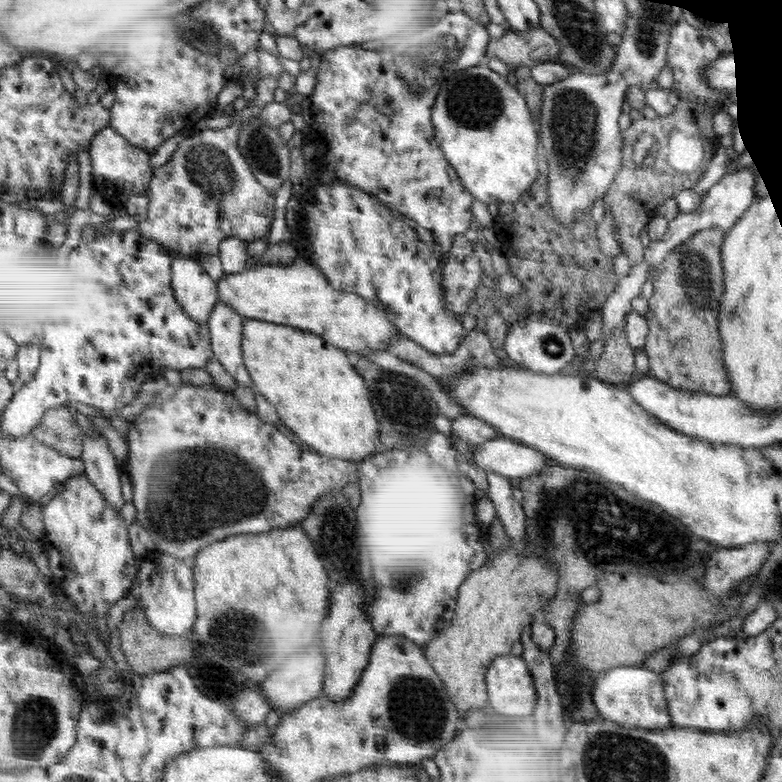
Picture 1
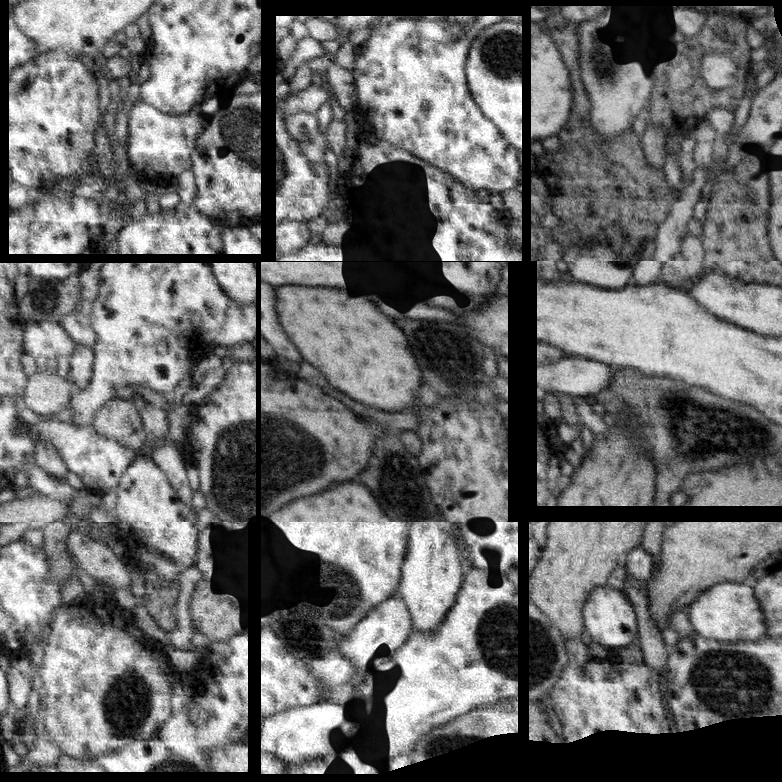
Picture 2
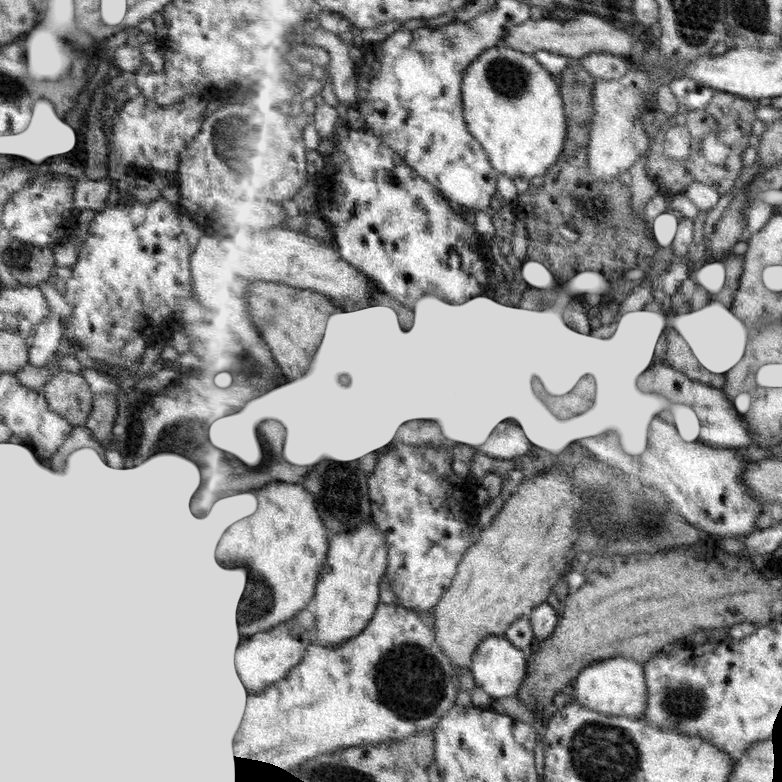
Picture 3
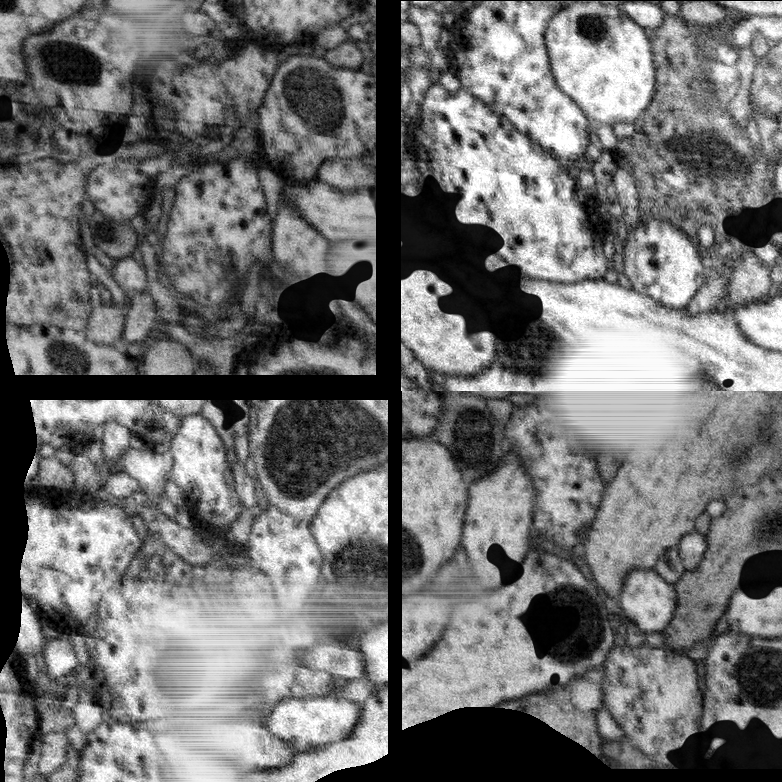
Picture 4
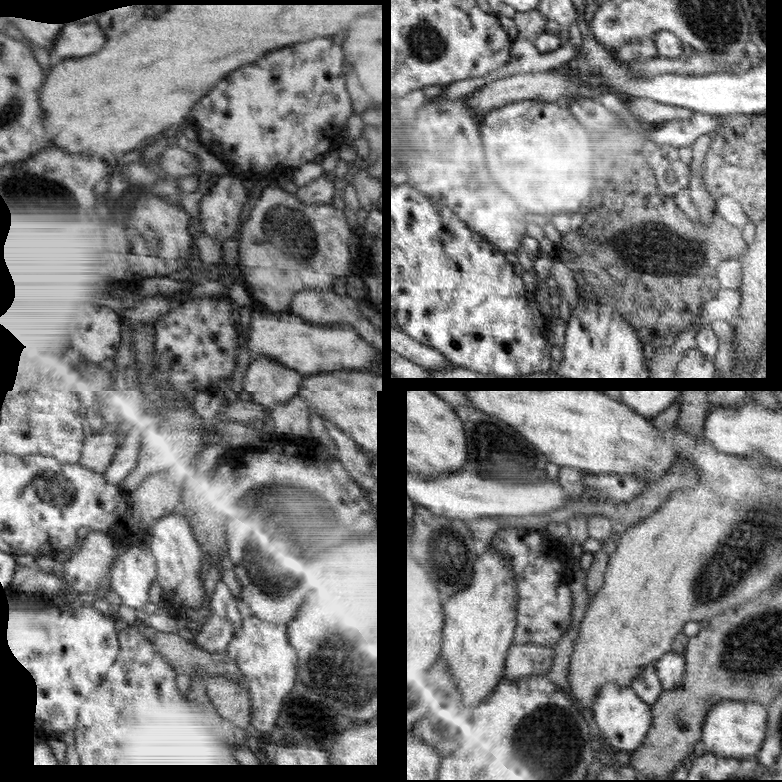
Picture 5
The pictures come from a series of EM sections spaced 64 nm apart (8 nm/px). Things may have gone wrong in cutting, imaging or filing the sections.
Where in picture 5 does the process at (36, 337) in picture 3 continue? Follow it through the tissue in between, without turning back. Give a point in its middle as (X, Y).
(128, 459)

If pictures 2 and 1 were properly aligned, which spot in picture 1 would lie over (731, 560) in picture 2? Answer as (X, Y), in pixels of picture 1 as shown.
(636, 645)

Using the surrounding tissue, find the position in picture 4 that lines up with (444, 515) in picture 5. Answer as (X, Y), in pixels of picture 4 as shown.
(467, 394)

